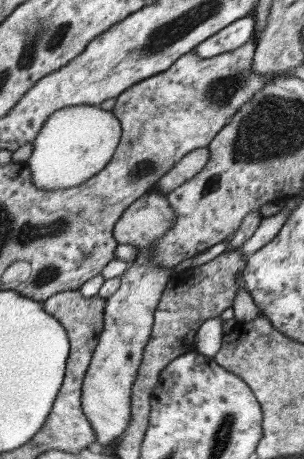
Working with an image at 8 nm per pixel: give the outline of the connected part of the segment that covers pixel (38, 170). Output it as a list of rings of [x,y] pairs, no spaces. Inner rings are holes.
[[[71,105],[53,112],[34,138],[33,152],[25,161],[35,187],[53,191],[79,187],[102,171],[115,154],[122,128],[119,119],[98,105]]]

